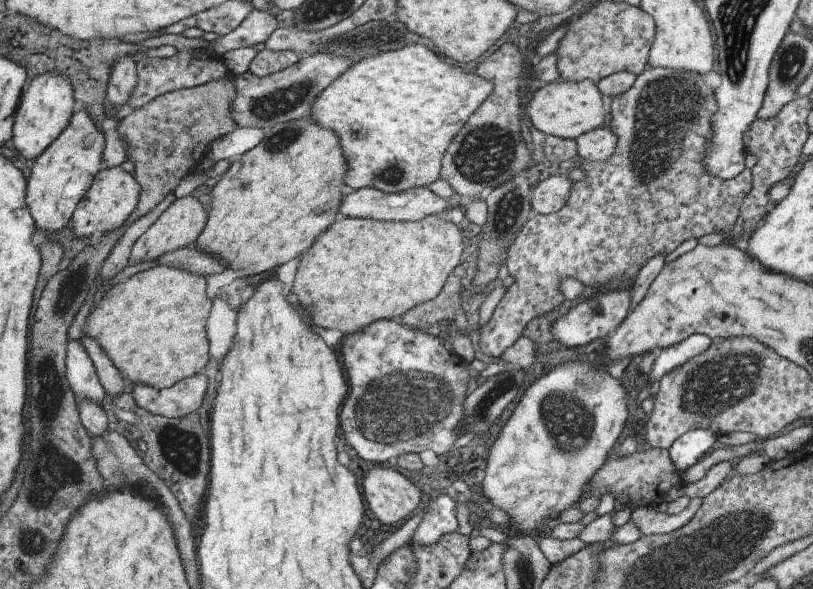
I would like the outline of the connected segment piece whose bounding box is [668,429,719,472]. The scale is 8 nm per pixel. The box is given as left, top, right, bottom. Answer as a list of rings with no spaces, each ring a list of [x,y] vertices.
[[[696,429],[688,431],[675,440],[674,444],[668,449],[670,460],[674,466],[684,472],[706,454],[718,446],[715,432],[708,429]]]

